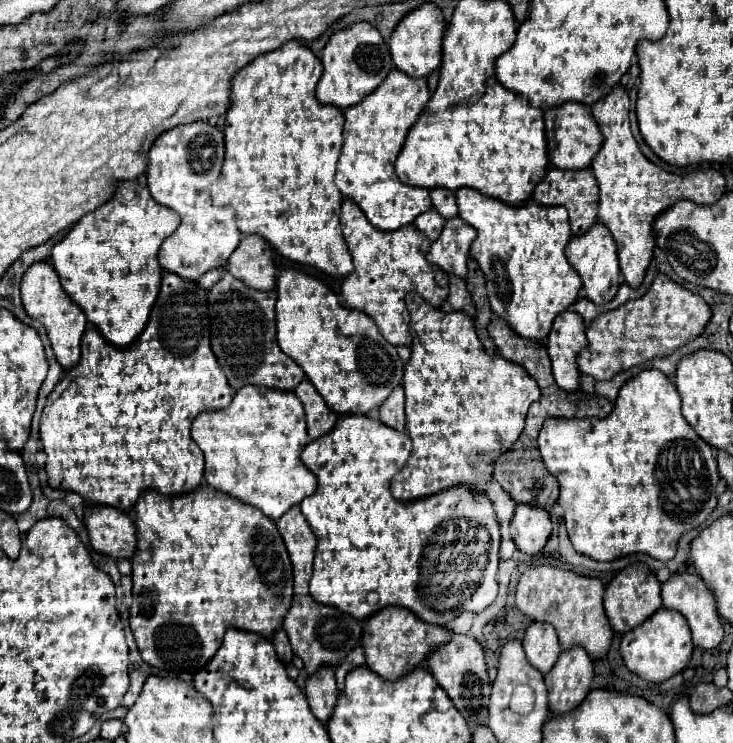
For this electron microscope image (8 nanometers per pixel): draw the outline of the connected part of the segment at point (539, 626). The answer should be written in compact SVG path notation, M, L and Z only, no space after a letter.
M532 622L524 634L524 652L534 668L546 674L562 652L556 630L548 622Z

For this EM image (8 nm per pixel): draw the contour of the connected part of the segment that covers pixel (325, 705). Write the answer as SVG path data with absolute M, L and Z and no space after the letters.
M320 668L306 680L306 700L320 722L326 722L336 704L338 686L334 678L334 668Z

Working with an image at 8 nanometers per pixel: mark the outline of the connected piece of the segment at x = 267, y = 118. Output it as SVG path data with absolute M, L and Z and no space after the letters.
M290 40L278 50L258 56L232 78L232 100L226 112L226 156L220 186L228 204L236 210L236 226L242 234L264 236L284 258L344 278L352 272L352 256L340 228L342 196L334 184L336 162L342 146L344 114L332 104L320 104L314 88L322 74L322 62L300 40Z

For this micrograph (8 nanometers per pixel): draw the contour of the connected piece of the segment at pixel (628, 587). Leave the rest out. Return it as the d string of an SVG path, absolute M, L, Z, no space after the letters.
M636 562L632 566L624 568L622 572L618 572L612 578L612 582L608 584L606 594L604 594L606 616L608 616L608 620L612 624L612 628L616 632L620 632L620 634L626 634L628 630L636 628L640 622L644 622L648 616L652 616L660 606L662 606L660 582L644 562Z

